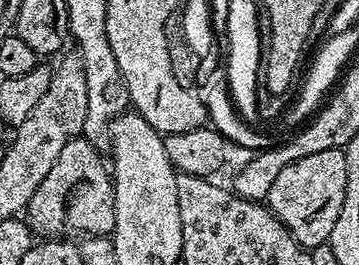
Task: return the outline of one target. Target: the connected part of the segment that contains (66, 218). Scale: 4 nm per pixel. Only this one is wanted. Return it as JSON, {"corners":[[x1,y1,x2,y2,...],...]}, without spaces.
{"corners":[[83,135,71,137,62,147,54,167,50,167,46,179,34,191,26,210,30,228,37,238,56,239,61,236,64,224,77,229,80,235,106,237,114,227,114,187,109,166,102,158,101,150,90,144]]}

